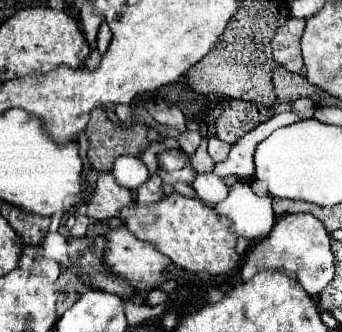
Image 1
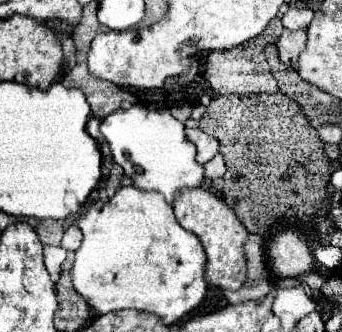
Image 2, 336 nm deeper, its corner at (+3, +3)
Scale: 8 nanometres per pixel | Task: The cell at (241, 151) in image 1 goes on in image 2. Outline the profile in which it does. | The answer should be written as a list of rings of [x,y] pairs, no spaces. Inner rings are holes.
[[[218,153],[212,161],[208,161],[204,167],[206,167],[206,177],[208,177],[208,179],[222,177],[222,175],[224,175],[224,171],[226,171],[226,169],[224,169],[224,159],[222,159],[222,155],[220,155],[220,153]]]

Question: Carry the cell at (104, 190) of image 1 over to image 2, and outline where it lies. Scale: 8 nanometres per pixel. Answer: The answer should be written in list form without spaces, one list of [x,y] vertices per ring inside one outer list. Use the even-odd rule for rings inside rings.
[[[70,225],[70,227],[64,231],[64,237],[62,237],[60,247],[68,249],[68,251],[76,251],[76,249],[80,247],[80,241],[82,241],[82,231],[80,231],[76,225]]]

